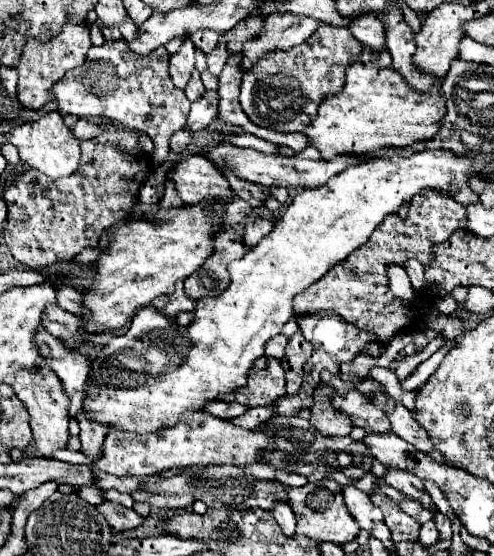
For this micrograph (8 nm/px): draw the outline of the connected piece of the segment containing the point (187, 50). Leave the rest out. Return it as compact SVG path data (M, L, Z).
M190 39L184 41L182 49L170 57L170 77L178 89L184 89L192 71L196 67L194 61L194 43Z

